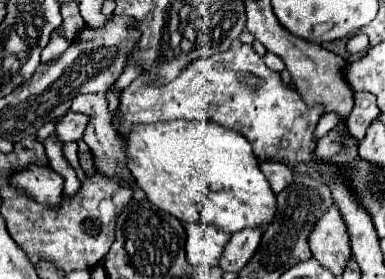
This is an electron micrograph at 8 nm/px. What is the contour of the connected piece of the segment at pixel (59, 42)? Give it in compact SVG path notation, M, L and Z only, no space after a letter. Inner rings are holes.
M55 30L55 34L51 36L51 42L47 44L47 50L43 50L43 62L49 62L49 60L61 56L61 54L67 50L69 44L71 44L71 42L65 40L63 36L59 36L59 32Z

